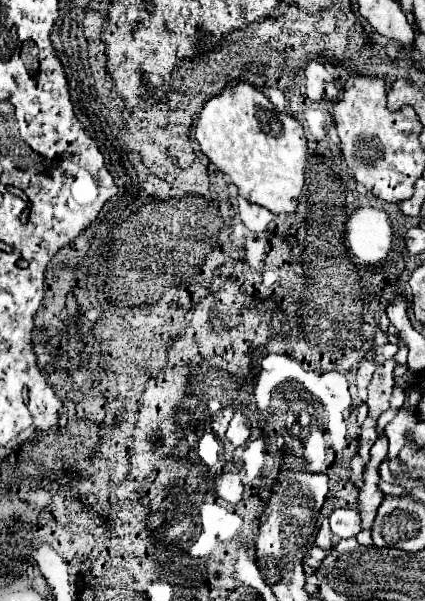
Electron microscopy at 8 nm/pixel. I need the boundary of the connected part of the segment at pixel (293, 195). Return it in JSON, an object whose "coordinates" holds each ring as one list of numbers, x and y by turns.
{"coordinates":[[238,82,212,96,198,116,196,142,202,154,230,178,242,198,274,214,296,212,306,182,308,140,300,122,294,116,278,112,258,88]]}

